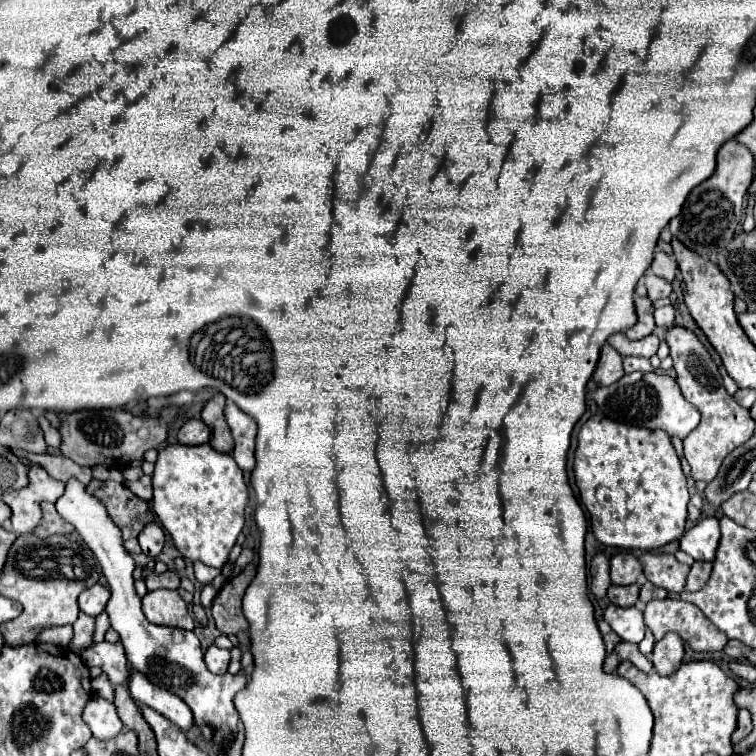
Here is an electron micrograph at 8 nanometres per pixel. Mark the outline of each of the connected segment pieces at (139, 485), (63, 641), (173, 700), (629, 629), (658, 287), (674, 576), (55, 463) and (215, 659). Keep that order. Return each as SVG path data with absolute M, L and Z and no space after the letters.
M143 475L141 479L137 479L137 481L133 481L133 483L127 483L127 487L129 487L137 497L141 497L141 499L145 499L145 501L151 501L151 497L153 497L151 477L147 477L147 475Z
M49 627L41 629L41 635L37 635L37 643L53 643L53 645L67 645L67 637L73 637L73 627Z
M131 669L131 675L129 675L129 691L137 705L155 709L157 713L161 713L163 717L179 725L183 731L191 729L193 713L185 705L185 701L181 701L177 695L169 693L167 689L153 685L143 673L137 673L135 669Z
M609 605L605 609L603 619L611 625L611 629L629 643L639 643L645 635L643 613L637 607L617 607Z
M647 273L645 275L645 285L647 285L647 295L649 295L649 299L651 301L655 301L655 299L661 299L661 297L669 297L671 295L671 283L669 281L665 281L665 279L661 279L661 277L655 277L653 273Z
M643 553L639 557L645 577L655 585L673 593L681 593L689 573L689 565L683 565L675 555L667 553Z
M23 453L23 457L27 457L31 463L37 463L41 465L51 477L67 483L71 477L77 477L81 483L89 483L93 477L91 477L91 469L89 467L81 467L73 461L69 461L67 457L61 457L61 455L33 455L33 453Z
M211 645L207 651L205 651L205 663L207 663L207 669L215 675L223 675L227 671L227 665L229 665L229 651L227 649L219 649L217 645Z

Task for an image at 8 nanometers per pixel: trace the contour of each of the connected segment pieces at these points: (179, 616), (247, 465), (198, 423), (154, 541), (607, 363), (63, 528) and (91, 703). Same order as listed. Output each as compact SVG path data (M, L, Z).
M167 589L149 591L143 597L143 613L147 621L155 625L179 627L185 631L193 631L195 627L193 617L187 611L187 603L181 599L177 591L167 591Z
M227 401L225 407L225 417L227 423L233 431L233 439L235 439L235 449L233 449L233 457L237 461L237 465L251 473L255 467L255 435L257 435L257 423L243 413L233 401Z
M189 419L181 429L179 429L179 443L183 445L203 445L209 443L211 431L201 419Z
M157 522L149 523L138 535L138 542L143 553L156 557L165 543L164 529Z
M605 343L601 347L601 357L599 357L597 369L593 373L593 381L597 385L613 385L623 375L625 375L625 371L621 365L621 355L609 343Z
M43 501L41 503L41 511L43 511L43 519L37 525L37 529L33 531L37 537L47 537L47 535L55 535L55 533L59 533L59 535L71 535L75 531L67 521L63 521L59 517L59 513L57 513L57 509L55 509L53 503L45 503Z
M93 697L87 701L83 709L83 719L97 739L113 739L123 727L121 719L117 717L115 705L101 697Z

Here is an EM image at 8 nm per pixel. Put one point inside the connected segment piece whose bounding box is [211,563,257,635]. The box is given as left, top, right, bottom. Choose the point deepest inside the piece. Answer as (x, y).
(229, 618)

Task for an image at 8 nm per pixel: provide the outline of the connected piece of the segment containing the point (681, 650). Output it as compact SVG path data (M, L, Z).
M667 633L661 641L655 643L655 649L651 653L653 667L659 675L671 675L683 661L685 655L685 643L677 633Z

